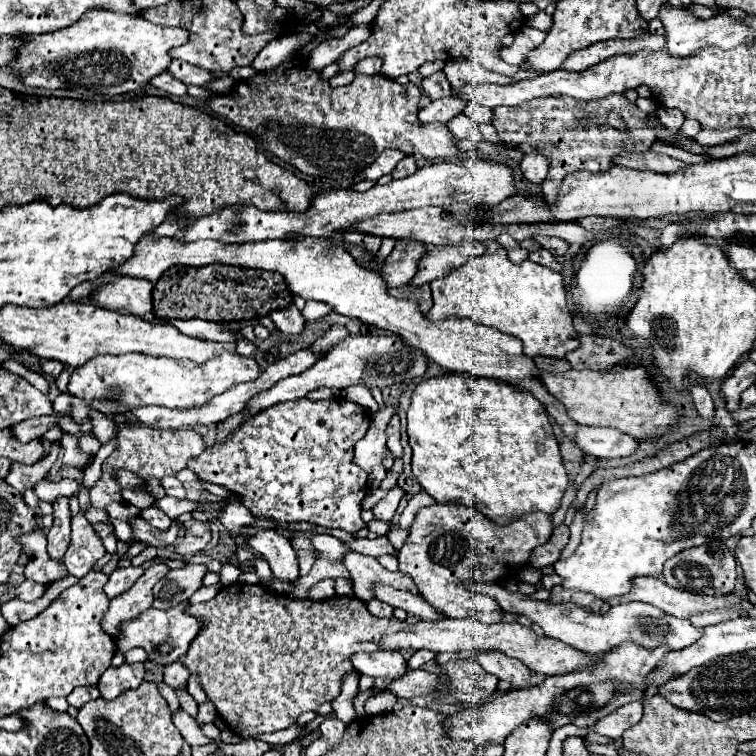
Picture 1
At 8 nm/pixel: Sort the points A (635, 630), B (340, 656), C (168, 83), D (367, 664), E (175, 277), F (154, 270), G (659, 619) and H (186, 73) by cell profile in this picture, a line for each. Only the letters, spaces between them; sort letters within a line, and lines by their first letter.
A G
B
C
D
E
F
H

